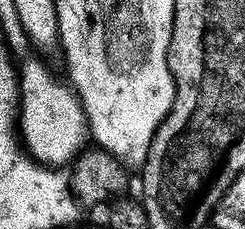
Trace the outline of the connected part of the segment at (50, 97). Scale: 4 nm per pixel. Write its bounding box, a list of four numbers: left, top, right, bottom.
[18,57,90,166]

